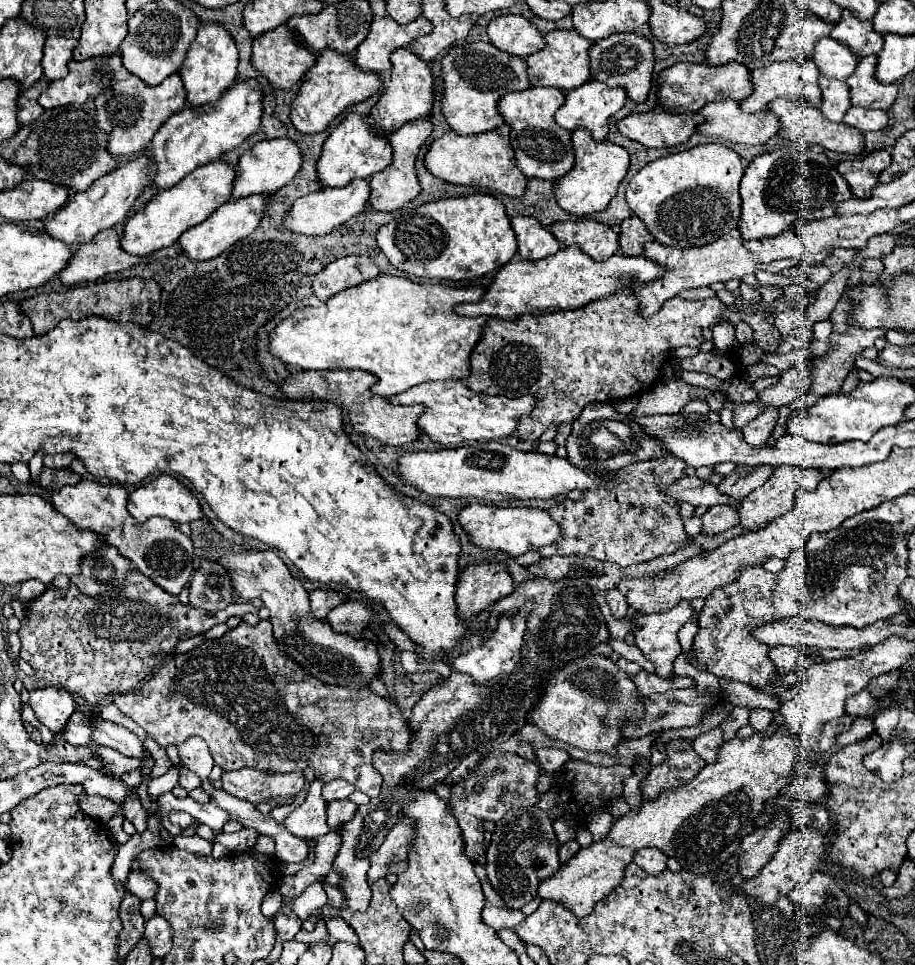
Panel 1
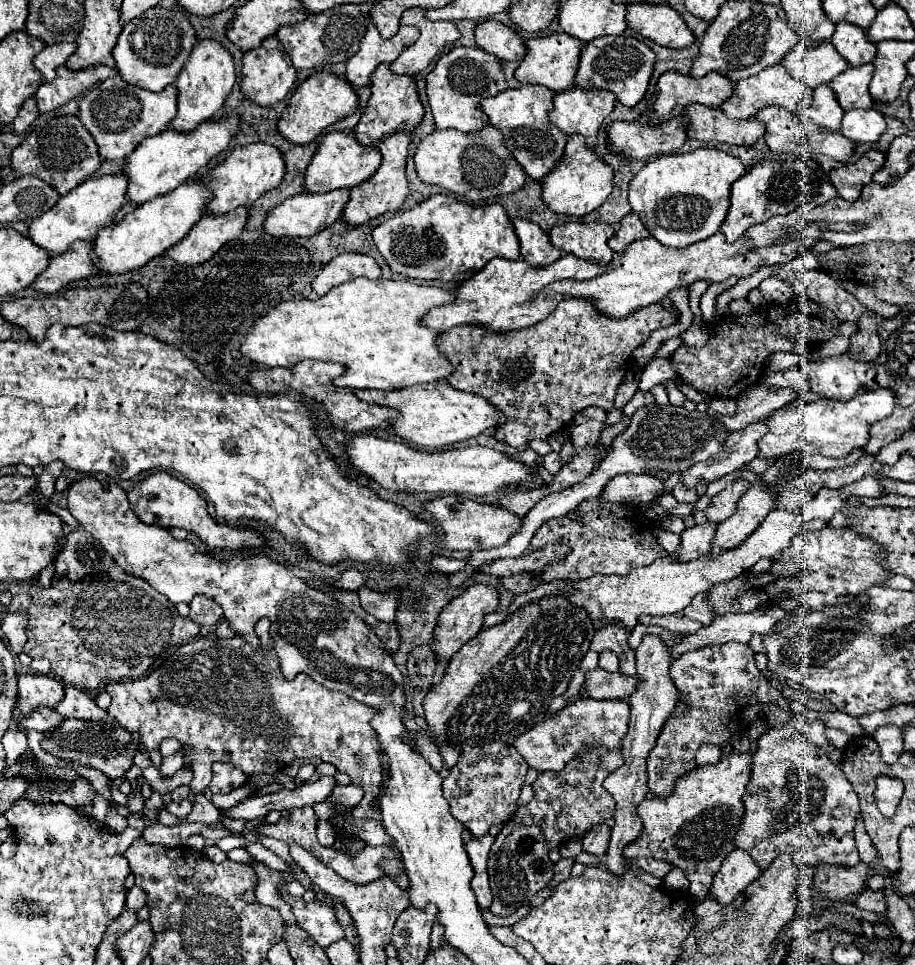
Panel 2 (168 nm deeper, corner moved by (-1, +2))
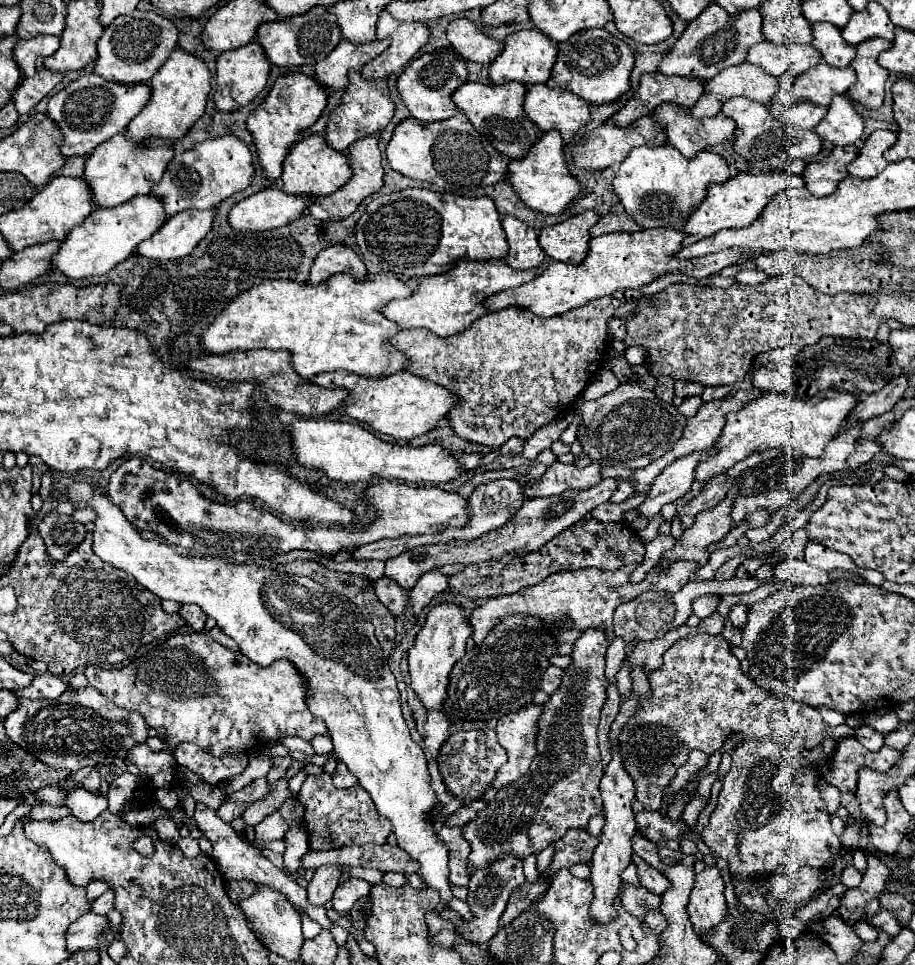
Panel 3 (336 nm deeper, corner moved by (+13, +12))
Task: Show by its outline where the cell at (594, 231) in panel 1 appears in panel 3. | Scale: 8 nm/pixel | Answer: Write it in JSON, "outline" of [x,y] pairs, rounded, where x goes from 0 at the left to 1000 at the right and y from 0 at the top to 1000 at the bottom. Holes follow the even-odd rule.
{"outline":[[[639,218],[613,232],[598,234],[589,242],[589,253],[602,269],[635,274],[644,259],[644,238],[652,230],[648,218]]]}

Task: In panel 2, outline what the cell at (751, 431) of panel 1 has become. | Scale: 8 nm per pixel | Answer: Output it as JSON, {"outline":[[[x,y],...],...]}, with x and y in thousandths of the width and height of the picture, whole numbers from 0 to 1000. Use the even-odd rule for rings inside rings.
{"outline":[[[834,435],[825,437],[821,441],[814,441],[812,446],[799,448],[792,458],[790,468],[781,475],[775,475],[770,479],[762,479],[760,483],[755,483],[746,493],[746,502],[751,506],[760,506],[764,497],[779,499],[784,495],[819,481],[823,475],[830,473],[827,458],[830,458],[830,454],[834,454],[834,450],[838,450],[838,439]]]}

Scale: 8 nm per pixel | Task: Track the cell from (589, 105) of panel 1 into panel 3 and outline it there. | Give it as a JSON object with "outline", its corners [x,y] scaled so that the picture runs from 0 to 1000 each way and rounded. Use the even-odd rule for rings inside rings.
{"outline":[[[598,87],[576,91],[572,114],[593,137],[611,135],[617,149],[644,124],[644,108],[639,104],[617,91],[600,91]]]}

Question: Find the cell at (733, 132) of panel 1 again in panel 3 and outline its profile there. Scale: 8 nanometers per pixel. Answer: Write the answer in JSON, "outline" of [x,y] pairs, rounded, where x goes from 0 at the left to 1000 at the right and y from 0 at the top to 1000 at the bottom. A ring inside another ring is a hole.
{"outline":[[[722,108],[711,120],[725,131],[729,147],[751,164],[770,155],[770,151],[797,145],[803,137],[803,128],[795,120],[784,118],[781,122],[762,124],[749,112],[738,108]]]}

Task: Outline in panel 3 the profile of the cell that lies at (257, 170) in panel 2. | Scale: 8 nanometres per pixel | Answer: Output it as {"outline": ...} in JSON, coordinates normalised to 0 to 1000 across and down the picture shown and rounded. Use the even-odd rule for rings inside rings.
{"outline":[[[231,143],[215,149],[209,155],[191,160],[189,166],[183,170],[176,189],[169,191],[163,201],[178,209],[178,218],[183,224],[189,224],[207,216],[226,218],[235,216],[239,209],[255,203],[257,199],[268,197],[274,189],[277,178],[277,162],[261,143]]]}

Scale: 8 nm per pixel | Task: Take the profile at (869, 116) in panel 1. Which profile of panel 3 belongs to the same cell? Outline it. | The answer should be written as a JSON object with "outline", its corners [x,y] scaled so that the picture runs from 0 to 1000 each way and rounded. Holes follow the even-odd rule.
{"outline":[[[910,99],[902,122],[891,133],[893,141],[913,149],[937,149],[943,139],[943,122],[934,116],[932,106],[923,99]]]}

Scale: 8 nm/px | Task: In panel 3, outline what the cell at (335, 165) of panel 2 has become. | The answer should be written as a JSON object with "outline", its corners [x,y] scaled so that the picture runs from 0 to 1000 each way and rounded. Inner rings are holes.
{"outline":[[[338,141],[327,145],[314,160],[309,168],[309,180],[307,180],[307,197],[314,201],[327,201],[327,203],[360,203],[368,199],[379,187],[384,184],[379,162],[373,158],[366,158],[357,151],[353,141]]]}

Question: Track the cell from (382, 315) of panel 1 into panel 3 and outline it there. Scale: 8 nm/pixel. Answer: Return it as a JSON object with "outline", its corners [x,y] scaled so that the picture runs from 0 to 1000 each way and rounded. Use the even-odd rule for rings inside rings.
{"outline":[[[366,284],[366,286],[362,286],[357,292],[346,294],[346,296],[342,296],[342,294],[325,294],[325,292],[318,292],[318,290],[298,290],[298,292],[290,292],[290,294],[283,294],[283,296],[277,296],[277,298],[263,303],[263,307],[257,307],[255,311],[250,311],[250,315],[246,315],[244,323],[220,344],[217,352],[220,352],[220,361],[222,361],[224,365],[231,365],[231,367],[246,367],[246,365],[250,365],[250,363],[285,363],[285,361],[307,363],[307,361],[309,361],[309,363],[318,365],[320,383],[322,383],[327,390],[331,390],[333,394],[346,390],[349,385],[357,385],[357,383],[381,383],[381,385],[392,388],[392,390],[399,390],[399,392],[421,392],[421,390],[432,388],[432,385],[436,385],[436,383],[443,381],[443,369],[440,369],[436,363],[427,361],[427,356],[425,356],[425,350],[436,342],[436,338],[430,336],[427,332],[423,332],[421,327],[416,327],[414,319],[419,319],[419,317],[421,317],[423,313],[427,313],[427,311],[445,309],[449,303],[451,303],[451,301],[449,301],[443,292],[438,292],[436,288],[432,288],[432,286],[427,286],[427,284],[399,286],[397,290],[388,290],[388,288],[381,286],[381,284]]]}

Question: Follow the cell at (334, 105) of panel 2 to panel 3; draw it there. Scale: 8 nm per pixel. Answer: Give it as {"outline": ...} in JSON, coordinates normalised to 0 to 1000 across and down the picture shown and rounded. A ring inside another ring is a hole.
{"outline":[[[327,75],[305,79],[301,83],[296,95],[292,97],[292,102],[279,112],[279,116],[270,124],[270,135],[274,137],[274,141],[279,145],[283,170],[292,178],[287,182],[296,191],[301,191],[305,187],[307,170],[309,170],[316,153],[327,145],[331,135],[336,135],[338,131],[342,131],[349,124],[353,112],[357,110],[357,93],[346,89],[346,85],[342,85],[342,83],[344,81],[338,81]]]}

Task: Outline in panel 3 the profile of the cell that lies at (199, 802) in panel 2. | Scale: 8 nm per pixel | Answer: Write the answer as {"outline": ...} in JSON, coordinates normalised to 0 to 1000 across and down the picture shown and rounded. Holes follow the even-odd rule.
{"outline":[[[215,831],[215,835],[213,835],[213,846],[211,846],[211,848],[213,848],[213,852],[215,852],[215,858],[222,862],[222,866],[231,870],[231,875],[233,875],[233,887],[231,887],[231,889],[233,889],[233,893],[237,895],[237,899],[242,902],[242,906],[244,906],[246,912],[274,912],[274,914],[281,914],[281,916],[294,916],[296,920],[305,922],[322,941],[333,943],[333,945],[338,947],[338,951],[342,951],[344,955],[349,955],[349,958],[353,960],[353,964],[360,964],[360,966],[366,970],[366,976],[368,976],[370,980],[375,980],[375,978],[379,976],[381,966],[379,966],[377,962],[373,962],[373,960],[364,960],[362,953],[357,951],[355,941],[340,939],[340,937],[336,935],[333,920],[329,920],[329,918],[322,916],[314,906],[309,906],[307,902],[303,902],[277,875],[272,875],[270,870],[261,868],[259,862],[252,858],[252,854],[246,852],[246,850],[242,850],[235,839],[231,839],[228,835]]]}

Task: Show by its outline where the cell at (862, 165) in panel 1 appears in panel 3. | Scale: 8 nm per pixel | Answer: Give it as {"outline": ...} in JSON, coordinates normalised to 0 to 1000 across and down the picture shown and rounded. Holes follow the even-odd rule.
{"outline":[[[913,151],[899,166],[884,168],[878,176],[880,195],[889,203],[906,203],[915,197],[915,191],[926,184],[926,170],[939,160],[937,151]]]}

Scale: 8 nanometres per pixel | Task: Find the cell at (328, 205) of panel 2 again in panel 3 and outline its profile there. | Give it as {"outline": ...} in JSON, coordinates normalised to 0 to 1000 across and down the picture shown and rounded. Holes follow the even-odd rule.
{"outline":[[[296,193],[259,209],[252,216],[248,230],[259,238],[298,238],[327,226],[340,209],[342,207],[336,203],[318,203]]]}

